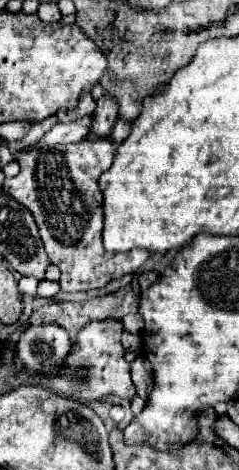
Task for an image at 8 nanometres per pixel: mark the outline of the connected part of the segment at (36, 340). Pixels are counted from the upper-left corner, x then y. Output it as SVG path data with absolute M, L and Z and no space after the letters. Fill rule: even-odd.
M30 324L16 346L20 360L30 372L54 372L56 366L48 362L64 362L70 352L70 336L58 324Z

